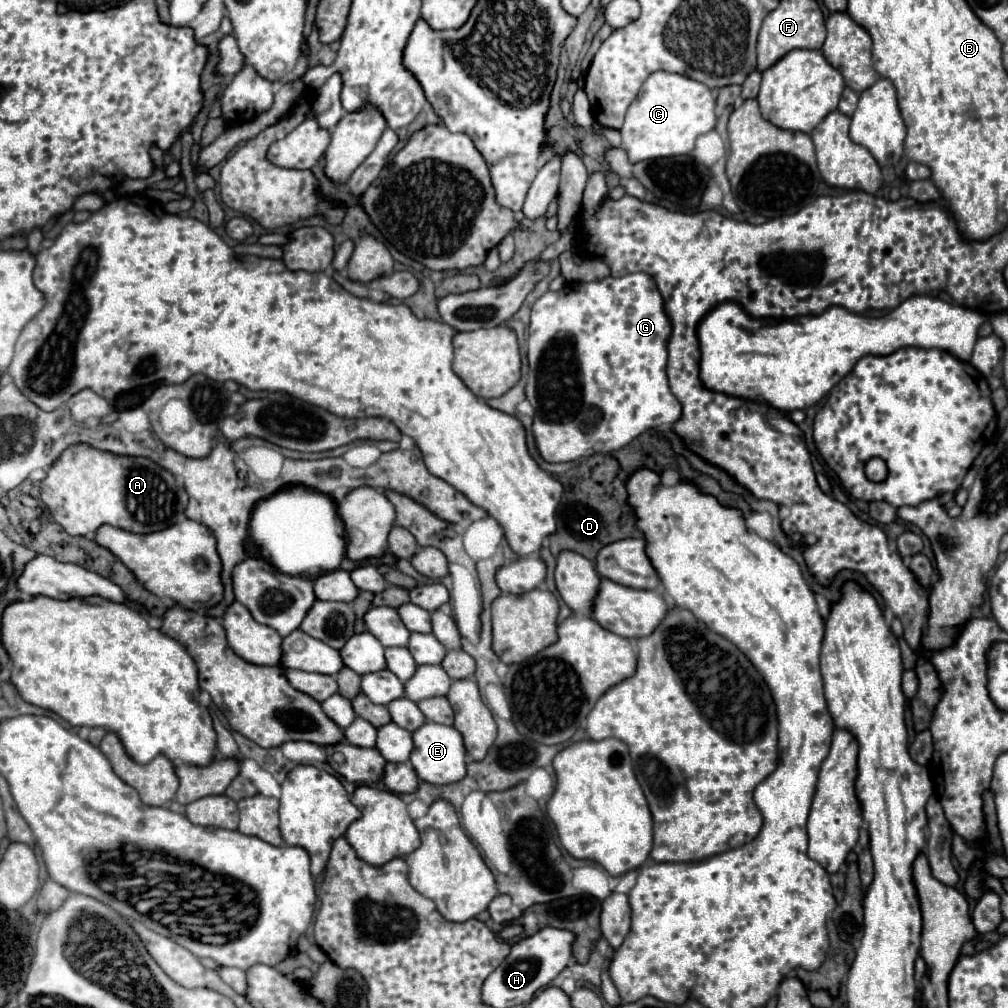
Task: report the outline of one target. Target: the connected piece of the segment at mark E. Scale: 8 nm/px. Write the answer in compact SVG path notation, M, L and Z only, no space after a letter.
M428 721L412 733L412 741L414 749L410 753L410 763L418 779L432 785L448 785L460 781L466 775L466 749L462 743L462 735L454 727Z

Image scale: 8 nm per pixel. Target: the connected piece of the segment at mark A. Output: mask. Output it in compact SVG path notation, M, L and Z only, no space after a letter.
M78 443L62 451L62 455L50 465L46 477L42 479L40 497L50 509L54 521L60 523L68 535L88 535L104 523L132 533L152 533L184 521L184 509L188 505L188 493L184 491L184 487L170 471L164 471L152 459L114 455L88 443Z

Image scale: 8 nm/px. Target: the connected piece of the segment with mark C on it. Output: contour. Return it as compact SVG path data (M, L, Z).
M656 71L652 73L638 97L628 107L622 133L622 149L628 153L632 163L658 157L686 155L694 149L696 137L708 133L716 125L716 91L708 89L704 83L694 81L686 75Z

